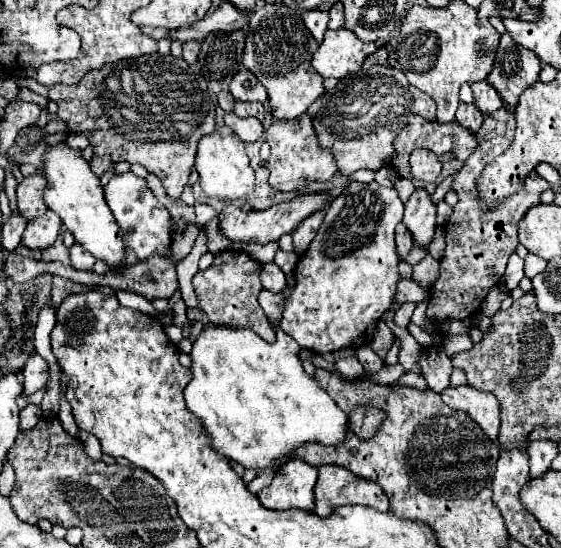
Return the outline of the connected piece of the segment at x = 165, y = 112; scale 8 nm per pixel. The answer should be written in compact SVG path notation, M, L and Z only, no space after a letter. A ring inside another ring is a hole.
M155 53L149 57L135 57L133 61L105 65L105 69L99 69L97 73L87 73L77 85L65 85L65 89L60 84L51 87L49 99L57 103L57 115L67 123L69 133L81 133L89 139L93 147L89 165L97 177L101 177L113 163L139 163L161 179L167 195L173 201L179 201L179 195L189 181L197 141L215 129L215 105L209 97L205 79L193 75L181 57L175 59L171 55L163 57ZM175 101L181 101L181 117L175 117Z

